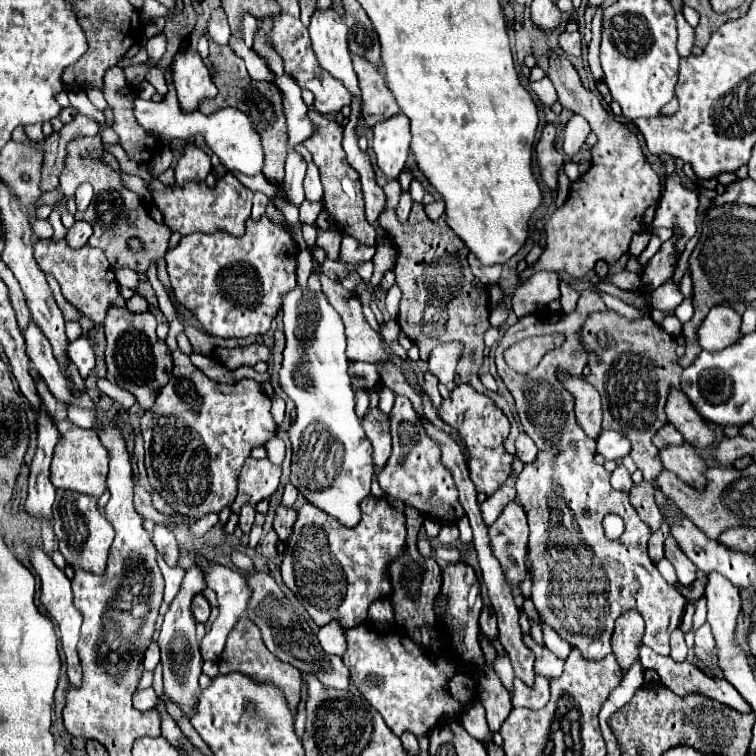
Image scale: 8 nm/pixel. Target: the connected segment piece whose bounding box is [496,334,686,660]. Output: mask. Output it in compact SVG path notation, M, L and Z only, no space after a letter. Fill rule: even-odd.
M506 334L502 336L496 348L498 374L516 400L516 412L518 412L524 432L534 440L538 448L538 458L530 466L524 466L516 482L518 502L524 506L526 516L528 516L528 526L530 526L530 552L528 554L534 566L532 600L536 604L536 610L546 618L550 626L558 630L562 638L566 638L574 648L580 648L584 658L600 660L612 652L610 636L614 632L614 620L632 608L632 610L639 611L645 620L650 620L651 617L651 629L645 629L642 642L656 654L668 656L670 654L670 635L680 624L686 598L678 592L678 588L670 586L660 576L654 562L648 558L646 542L652 532L638 518L638 512L630 504L628 494L614 490L610 486L610 474L604 470L604 466L594 462L594 456L596 456L594 440L588 438L584 430L578 426L576 416L574 416L574 398L558 378L558 372L564 372L570 376L582 376L582 368L588 362L588 354L584 352L582 342L566 340L558 350L546 352L540 364L526 374L518 374L512 368L508 368L502 356L504 348L506 348ZM610 512L618 514L626 526L622 538L616 542L608 540L602 528L602 518Z

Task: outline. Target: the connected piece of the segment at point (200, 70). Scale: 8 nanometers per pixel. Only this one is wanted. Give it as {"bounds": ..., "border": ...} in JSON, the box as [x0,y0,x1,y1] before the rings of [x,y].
{"bounds":[172,48,216,112],"border":[[[192,48],[178,50],[172,62],[174,86],[178,92],[178,102],[184,112],[194,112],[204,98],[216,96],[216,86],[210,80],[210,72],[204,66],[198,52]]]}

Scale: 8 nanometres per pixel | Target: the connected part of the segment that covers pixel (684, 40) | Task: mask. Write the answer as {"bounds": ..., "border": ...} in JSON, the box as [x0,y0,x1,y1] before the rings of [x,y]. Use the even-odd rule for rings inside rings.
{"bounds":[676,14,694,56],"border":[[[676,14],[678,20],[678,54],[680,56],[690,56],[692,46],[694,46],[694,28],[690,28],[690,24],[684,20],[682,14]]]}

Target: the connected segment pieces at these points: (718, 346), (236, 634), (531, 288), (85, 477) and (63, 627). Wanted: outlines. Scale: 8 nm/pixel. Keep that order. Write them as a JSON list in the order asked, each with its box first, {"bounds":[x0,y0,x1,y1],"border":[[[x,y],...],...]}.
[{"bounds":[698,306,742,352],"border":[[[714,306],[698,330],[698,342],[708,352],[718,352],[742,338],[742,316],[730,306]]]},{"bounds":[218,618,302,706],"border":[[[240,618],[234,626],[234,630],[228,634],[228,640],[226,640],[226,648],[224,652],[220,654],[220,660],[218,660],[218,666],[220,666],[220,674],[230,674],[230,672],[244,672],[252,678],[258,678],[258,680],[264,680],[264,682],[274,682],[276,686],[280,686],[286,694],[286,700],[290,702],[290,706],[298,706],[300,702],[300,686],[302,686],[302,672],[282,660],[278,660],[262,642],[262,636],[260,636],[260,630],[256,628],[254,622],[250,622],[248,618]]]},{"bounds":[512,272,560,318],"border":[[[536,272],[526,284],[518,284],[512,296],[512,310],[518,318],[536,312],[536,304],[548,304],[560,298],[558,272]]]},{"bounds":[50,418,110,498],"border":[[[68,418],[60,420],[56,426],[60,432],[60,438],[54,448],[54,458],[52,458],[52,474],[50,474],[52,484],[56,488],[74,490],[74,492],[100,498],[106,492],[106,476],[108,476],[108,460],[110,460],[108,450],[102,446],[94,430],[78,428]]]},{"bounds":[30,548,82,686],"border":[[[34,548],[30,552],[30,562],[34,566],[34,570],[38,572],[40,576],[40,582],[42,582],[42,594],[40,594],[40,604],[42,608],[46,610],[48,618],[58,626],[60,630],[60,642],[62,642],[62,650],[66,654],[66,664],[68,664],[68,678],[70,678],[70,684],[72,686],[80,686],[82,684],[82,670],[80,670],[80,658],[76,654],[76,644],[78,644],[78,638],[80,638],[80,624],[82,624],[82,616],[80,612],[74,608],[72,604],[72,590],[70,590],[70,580],[66,578],[66,574],[52,562],[52,558],[40,550],[40,548]]]}]

